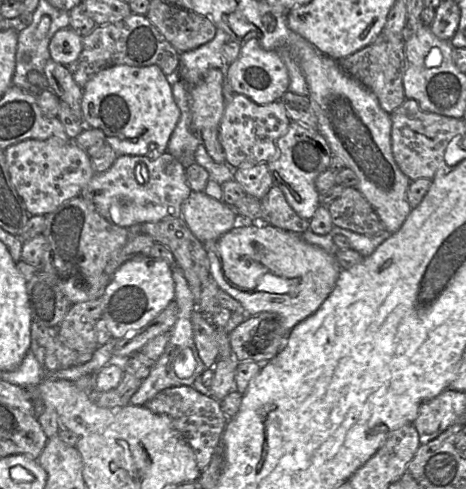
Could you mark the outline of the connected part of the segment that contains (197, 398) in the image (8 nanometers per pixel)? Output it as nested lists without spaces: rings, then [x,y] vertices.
[[[193,386],[170,387],[159,392],[155,397],[147,401],[144,406],[156,414],[164,414],[173,420],[173,424],[185,437],[192,448],[197,467],[204,471],[210,464],[211,458],[226,425],[226,415],[220,407],[220,401],[213,396],[204,395]]]

